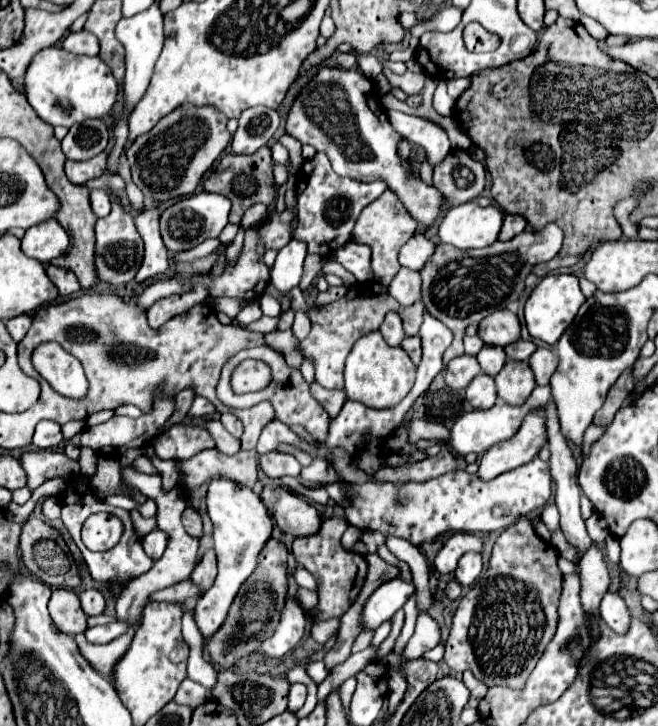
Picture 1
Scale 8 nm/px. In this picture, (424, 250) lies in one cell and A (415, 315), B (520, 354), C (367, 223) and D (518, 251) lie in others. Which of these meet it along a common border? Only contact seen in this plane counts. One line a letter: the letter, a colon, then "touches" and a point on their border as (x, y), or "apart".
A: apart
B: apart
C: touches (401, 247)
D: touches (430, 258)

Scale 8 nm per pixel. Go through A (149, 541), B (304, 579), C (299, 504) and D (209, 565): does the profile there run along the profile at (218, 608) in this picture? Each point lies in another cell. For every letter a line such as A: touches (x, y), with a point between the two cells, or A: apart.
A: apart
B: apart
C: touches (267, 510)
D: touches (216, 573)

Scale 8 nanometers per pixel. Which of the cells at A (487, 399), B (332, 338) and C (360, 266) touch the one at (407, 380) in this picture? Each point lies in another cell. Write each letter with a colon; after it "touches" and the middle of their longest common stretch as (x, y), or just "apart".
A: apart
B: touches (349, 353)
C: apart

